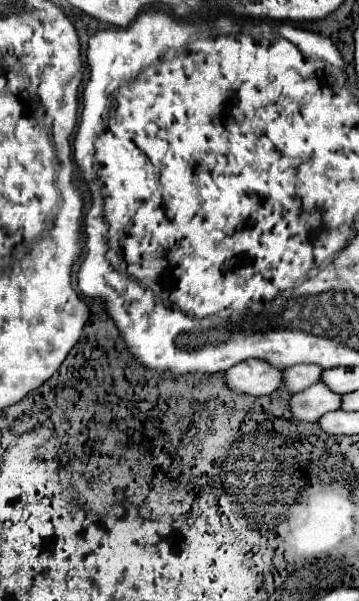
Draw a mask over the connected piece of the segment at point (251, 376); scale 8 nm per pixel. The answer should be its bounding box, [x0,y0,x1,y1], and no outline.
[226,359,284,395]

